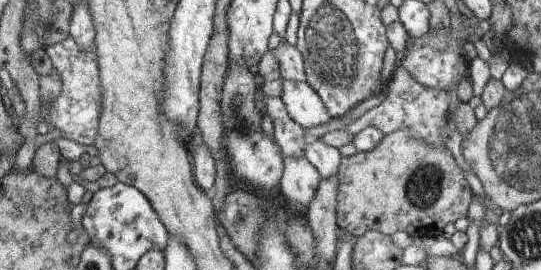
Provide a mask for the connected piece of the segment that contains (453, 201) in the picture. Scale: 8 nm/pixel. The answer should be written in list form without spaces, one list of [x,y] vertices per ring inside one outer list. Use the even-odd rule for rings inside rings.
[[[400,129],[387,134],[380,144],[370,152],[359,152],[342,159],[339,171],[337,195],[337,226],[356,237],[375,230],[392,236],[396,232],[412,230],[443,230],[444,225],[455,223],[468,213],[472,190],[468,187],[460,167],[446,148],[434,148],[421,138],[416,138],[408,129]]]

